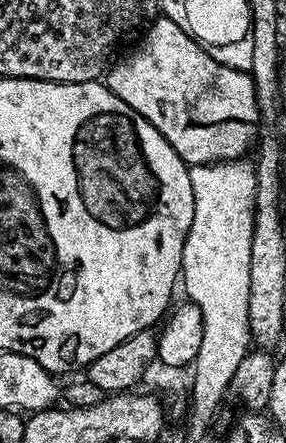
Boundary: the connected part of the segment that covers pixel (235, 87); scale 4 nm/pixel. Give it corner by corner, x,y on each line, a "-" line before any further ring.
156,18
148,23
145,39
126,58
118,57
108,67
103,78
105,85
123,100
123,104
135,108
139,116
146,118
189,166
208,166
210,162
230,162
233,158
246,157
259,138
259,111
252,77
244,69
236,70
216,62
209,55
212,53
178,19
177,23
173,18

